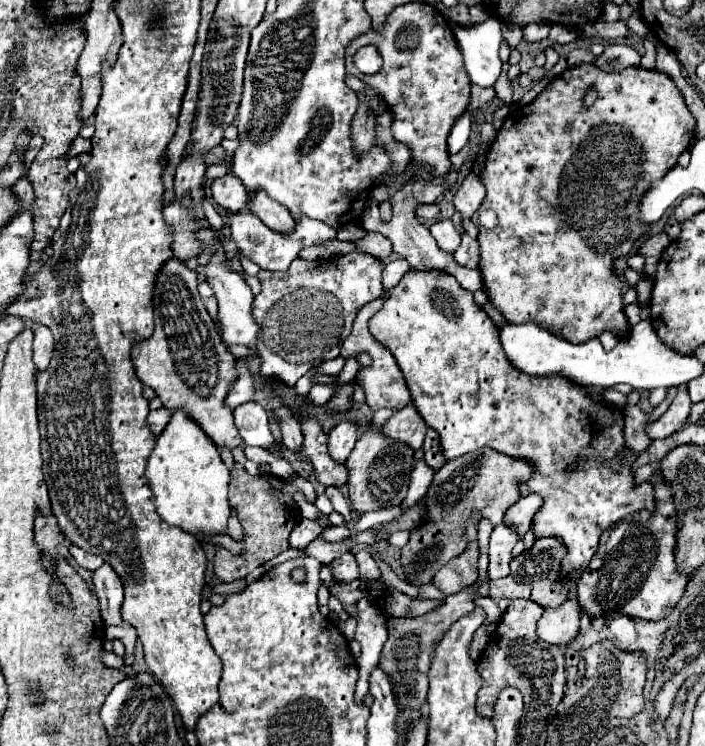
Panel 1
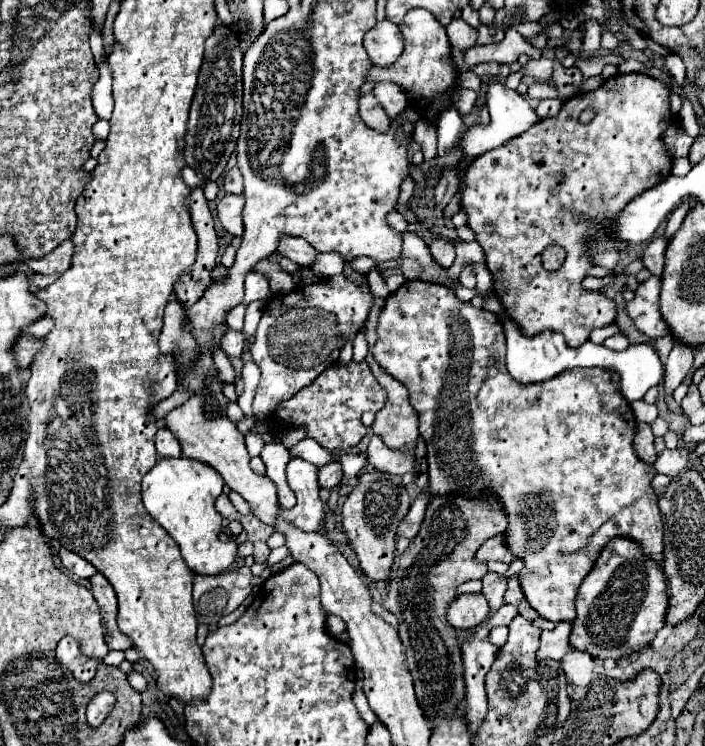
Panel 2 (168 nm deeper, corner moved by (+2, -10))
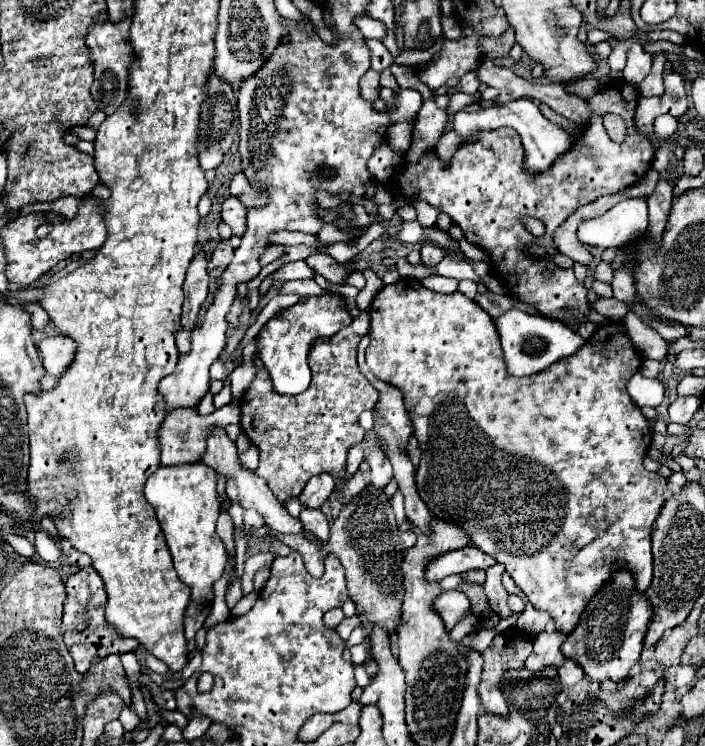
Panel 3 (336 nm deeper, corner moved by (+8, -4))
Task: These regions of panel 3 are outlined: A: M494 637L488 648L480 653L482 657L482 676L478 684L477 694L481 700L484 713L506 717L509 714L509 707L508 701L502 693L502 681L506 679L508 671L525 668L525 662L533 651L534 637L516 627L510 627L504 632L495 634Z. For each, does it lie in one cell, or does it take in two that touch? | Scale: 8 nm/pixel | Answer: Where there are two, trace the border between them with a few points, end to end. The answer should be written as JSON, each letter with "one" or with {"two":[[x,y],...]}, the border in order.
{"A":"one"}

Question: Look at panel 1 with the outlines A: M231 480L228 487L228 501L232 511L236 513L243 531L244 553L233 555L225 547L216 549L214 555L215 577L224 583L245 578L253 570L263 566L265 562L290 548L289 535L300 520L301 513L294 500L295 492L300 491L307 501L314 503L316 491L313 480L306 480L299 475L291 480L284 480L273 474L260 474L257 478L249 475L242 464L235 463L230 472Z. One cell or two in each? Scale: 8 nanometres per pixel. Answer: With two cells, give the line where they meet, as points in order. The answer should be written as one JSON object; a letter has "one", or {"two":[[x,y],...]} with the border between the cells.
{"A":"one"}

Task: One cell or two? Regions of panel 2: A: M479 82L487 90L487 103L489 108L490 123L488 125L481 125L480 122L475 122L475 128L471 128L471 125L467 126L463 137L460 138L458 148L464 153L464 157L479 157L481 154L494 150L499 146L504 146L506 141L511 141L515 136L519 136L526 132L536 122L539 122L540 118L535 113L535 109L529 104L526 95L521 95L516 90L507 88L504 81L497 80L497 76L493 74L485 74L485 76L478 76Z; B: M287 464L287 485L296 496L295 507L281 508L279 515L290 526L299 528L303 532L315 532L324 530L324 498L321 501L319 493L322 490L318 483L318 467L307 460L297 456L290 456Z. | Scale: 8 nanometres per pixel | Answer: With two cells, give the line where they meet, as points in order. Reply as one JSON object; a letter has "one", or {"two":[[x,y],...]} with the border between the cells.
{"A":"one","B":"one"}

